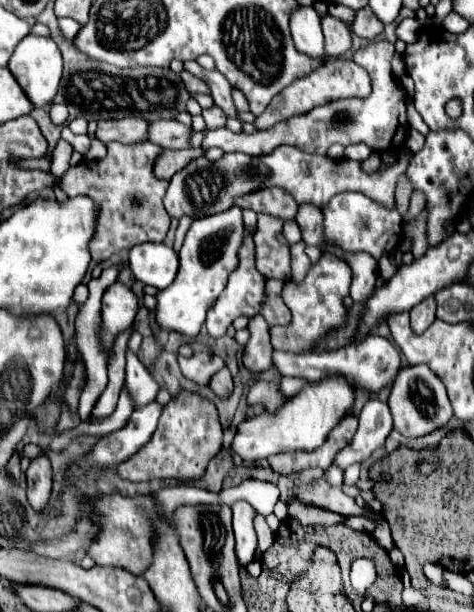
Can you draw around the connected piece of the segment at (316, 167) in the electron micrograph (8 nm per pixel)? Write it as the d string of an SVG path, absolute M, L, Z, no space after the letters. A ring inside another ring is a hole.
M282 145L262 157L250 157L244 153L226 153L222 159L210 161L206 155L200 155L170 179L170 187L164 197L164 207L168 215L174 219L180 219L184 215L200 219L200 217L208 217L208 215L230 209L232 199L240 195L270 189L270 187L280 187L282 191L288 191L288 195L292 195L298 205L312 203L316 207L324 207L338 193L360 191L370 199L374 199L376 203L382 203L384 207L394 207L394 189L410 157L412 153L400 155L394 167L382 173L366 175L360 169L360 163L356 161L350 161L350 159L334 161L328 157L304 153L298 147L290 147L290 145Z

